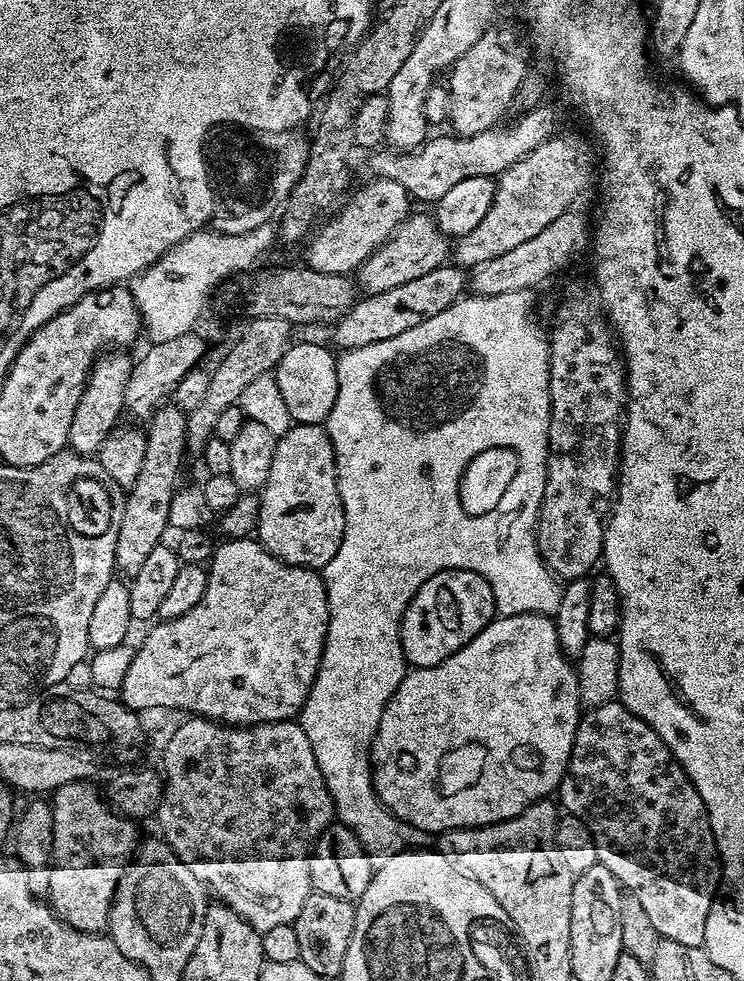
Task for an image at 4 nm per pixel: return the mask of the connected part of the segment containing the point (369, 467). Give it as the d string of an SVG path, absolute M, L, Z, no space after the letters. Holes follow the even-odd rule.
M531 291L527 292L511 292L510 294L494 294L493 296L478 296L475 294L465 295L463 298L450 305L446 310L442 310L442 314L434 314L434 318L426 318L426 322L418 322L418 326L410 326L410 330L404 331L403 334L396 335L395 338L386 338L386 342L374 342L370 346L362 346L361 348L350 348L339 353L336 369L338 370L338 398L334 404L334 410L330 410L326 427L328 436L332 439L332 445L336 451L336 477L338 478L338 486L340 487L340 497L342 498L342 506L344 507L344 517L346 518L346 526L344 527L344 537L342 538L342 546L338 546L338 554L334 554L334 558L330 558L330 562L322 570L324 577L324 585L328 591L328 633L326 634L326 642L322 650L322 658L318 666L318 674L316 681L312 684L310 694L306 698L306 702L300 708L300 715L298 723L302 726L302 730L306 730L306 738L310 738L310 746L314 750L314 758L318 758L318 770L322 770L322 778L326 782L326 790L330 790L332 795L332 807L334 809L334 816L337 821L353 832L355 836L362 842L364 849L369 854L377 854L376 852L384 852L383 854L391 854L394 852L402 852L408 849L424 850L429 847L428 844L433 843L433 833L423 832L417 828L410 827L406 822L401 820L388 811L388 807L378 798L376 788L372 784L372 762L370 753L372 750L372 743L376 737L378 726L382 722L382 710L386 710L386 702L390 702L390 698L394 694L394 690L398 690L398 686L402 682L404 673L406 671L406 661L404 659L404 651L402 650L402 642L400 641L400 623L406 614L406 606L410 606L410 602L414 598L414 594L418 594L418 590L430 578L434 578L434 574L439 572L446 572L449 568L461 568L462 570L470 570L477 572L487 584L491 586L491 592L495 596L496 610L499 615L513 616L514 614L538 613L540 615L554 616L558 610L558 605L561 601L561 583L557 577L552 575L552 572L545 567L541 558L540 551L537 548L536 542L536 520L540 516L540 504L544 500L544 491L546 490L546 478L548 477L548 427L550 426L550 410L552 403L550 402L550 394L548 393L548 345L549 341L540 333L538 325L532 321L532 296ZM508 456L530 456L534 458L534 470L530 470L532 476L520 476L526 480L514 480L514 486L518 490L518 498L520 502L506 502L506 512L504 516L490 516L490 514L474 514L472 512L472 500L470 496L474 496L474 476L490 476L492 468L504 468L508 466Z

